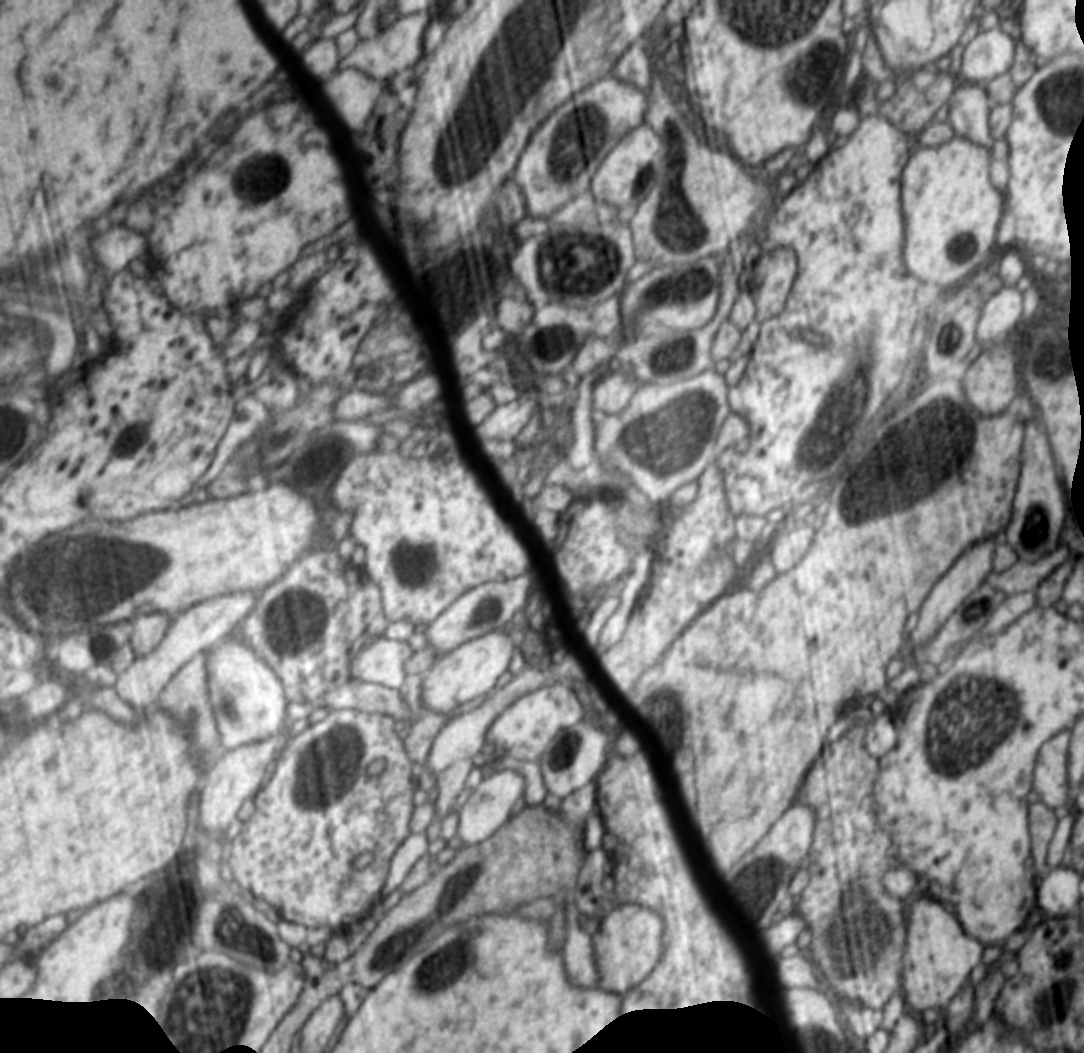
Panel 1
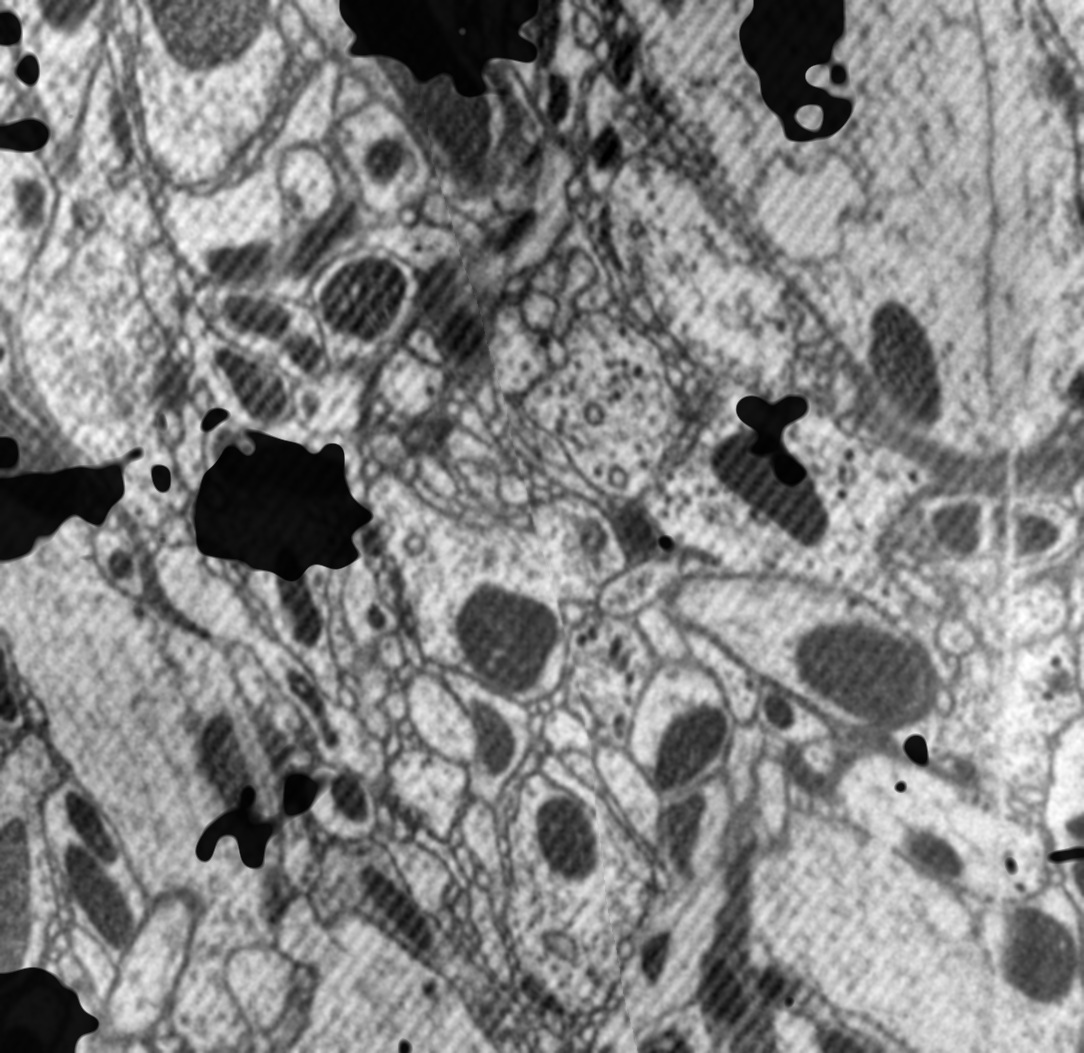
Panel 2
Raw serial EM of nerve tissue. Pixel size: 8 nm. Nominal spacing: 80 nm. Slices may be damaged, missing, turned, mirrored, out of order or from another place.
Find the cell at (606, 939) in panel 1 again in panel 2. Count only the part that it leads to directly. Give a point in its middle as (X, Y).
(262, 981)

